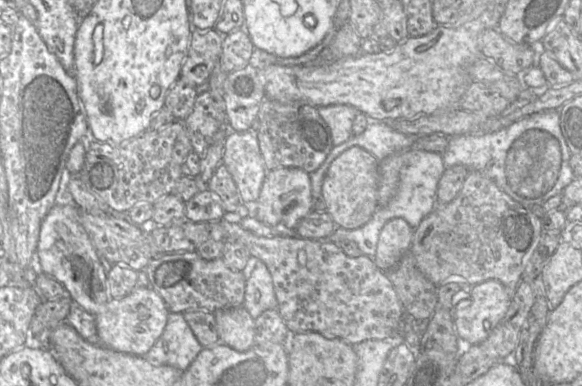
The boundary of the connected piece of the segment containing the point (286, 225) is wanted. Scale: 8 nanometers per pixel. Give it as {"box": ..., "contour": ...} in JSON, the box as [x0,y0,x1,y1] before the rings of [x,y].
{"box":[257,168,312,236],"contour":[[[298,168],[268,171],[257,202],[257,220],[276,229],[280,236],[297,236],[295,227],[312,211],[310,175]]]}

